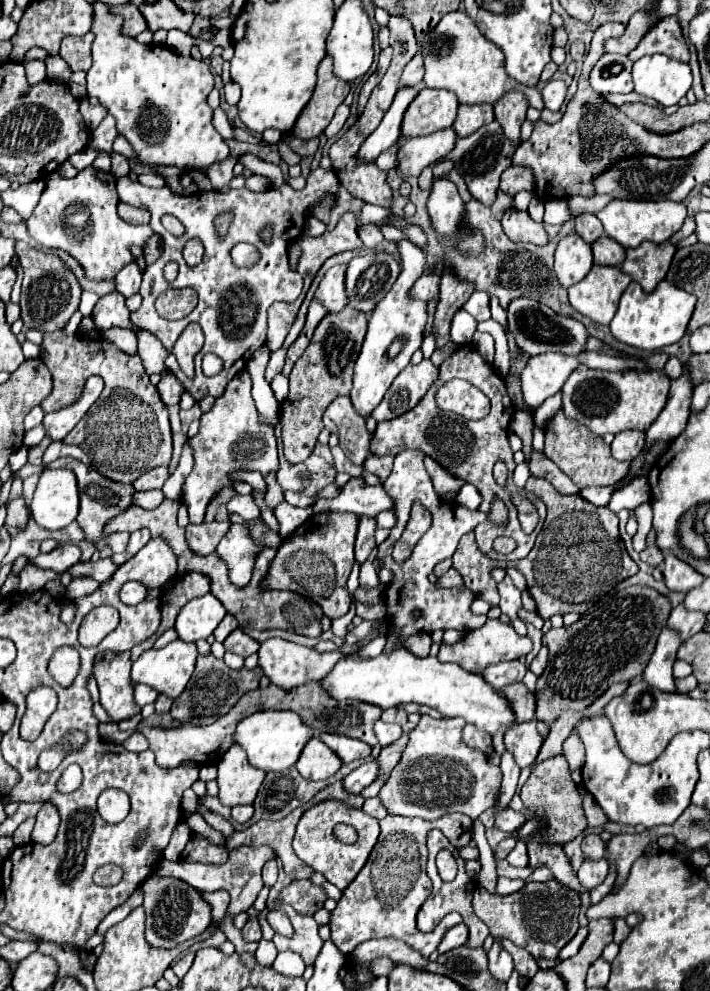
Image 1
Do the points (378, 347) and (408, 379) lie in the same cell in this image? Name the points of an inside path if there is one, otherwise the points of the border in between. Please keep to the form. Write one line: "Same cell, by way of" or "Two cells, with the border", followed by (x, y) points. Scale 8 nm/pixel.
Two cells, with the border (372, 416), (373, 410), (376, 410), (377, 406), (383, 401), (393, 380), (410, 363)

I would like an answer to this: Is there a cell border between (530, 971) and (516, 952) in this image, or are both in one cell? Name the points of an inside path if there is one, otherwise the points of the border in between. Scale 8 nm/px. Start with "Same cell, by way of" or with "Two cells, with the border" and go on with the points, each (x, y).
Same cell, by way of (531, 967)

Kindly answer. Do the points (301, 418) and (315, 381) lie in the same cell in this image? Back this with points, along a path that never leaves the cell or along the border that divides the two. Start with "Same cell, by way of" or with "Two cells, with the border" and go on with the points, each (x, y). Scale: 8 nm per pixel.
Same cell, by way of (309, 402)

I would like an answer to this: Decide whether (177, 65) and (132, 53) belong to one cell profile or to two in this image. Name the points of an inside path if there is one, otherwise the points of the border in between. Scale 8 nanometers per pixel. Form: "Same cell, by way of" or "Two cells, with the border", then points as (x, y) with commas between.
Same cell, by way of (152, 65)

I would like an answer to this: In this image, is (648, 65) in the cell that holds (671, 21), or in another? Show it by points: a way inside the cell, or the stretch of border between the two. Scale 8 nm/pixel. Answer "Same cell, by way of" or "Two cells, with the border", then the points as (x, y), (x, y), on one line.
Two cells, with the border (634, 63), (637, 60), (639, 60), (639, 58), (651, 54), (665, 54), (665, 56), (668, 56), (669, 58), (674, 58), (679, 62), (689, 63)

